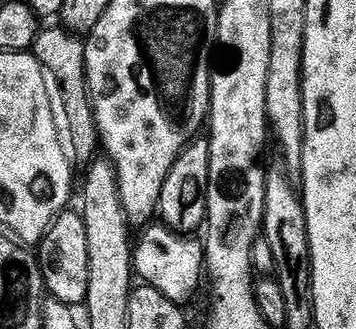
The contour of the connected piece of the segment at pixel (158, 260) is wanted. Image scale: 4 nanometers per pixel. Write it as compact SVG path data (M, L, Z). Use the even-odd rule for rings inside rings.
M148 223L139 230L140 238L132 245L132 271L143 284L153 285L166 299L177 303L184 300L200 285L200 273L205 270L204 246L195 236L178 235L163 223Z

